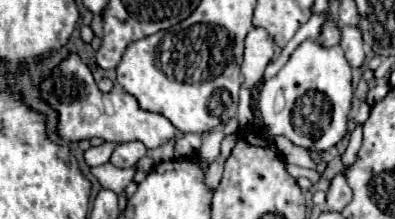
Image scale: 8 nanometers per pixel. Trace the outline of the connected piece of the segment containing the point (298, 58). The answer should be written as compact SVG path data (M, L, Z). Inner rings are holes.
M306 39L306 41L290 55L288 63L278 71L278 75L272 77L272 79L268 79L268 81L264 83L264 87L262 87L262 91L260 91L260 115L262 115L262 122L267 128L267 137L269 139L272 138L272 140L278 135L288 137L292 143L302 145L302 147L308 147L308 149L312 149L312 151L328 151L330 147L334 147L334 145L346 135L346 123L348 123L350 105L352 105L352 69L350 69L350 65L348 65L346 57L344 57L344 51L342 51L338 45L336 45L336 47L322 47L322 45L318 45L316 41L312 41L312 39ZM296 101L300 103L300 109L294 109L294 103L296 103Z

